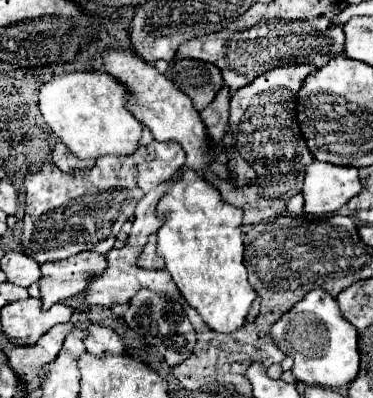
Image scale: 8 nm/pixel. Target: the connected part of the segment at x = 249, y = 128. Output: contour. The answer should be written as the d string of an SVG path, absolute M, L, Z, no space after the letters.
M305 63L275 67L231 95L231 123L223 143L217 145L227 149L229 181L215 177L211 171L205 173L205 179L221 191L227 203L243 209L243 223L259 223L281 215L287 201L303 189L305 169L315 157L297 125L297 93L309 73L313 73L313 65Z

